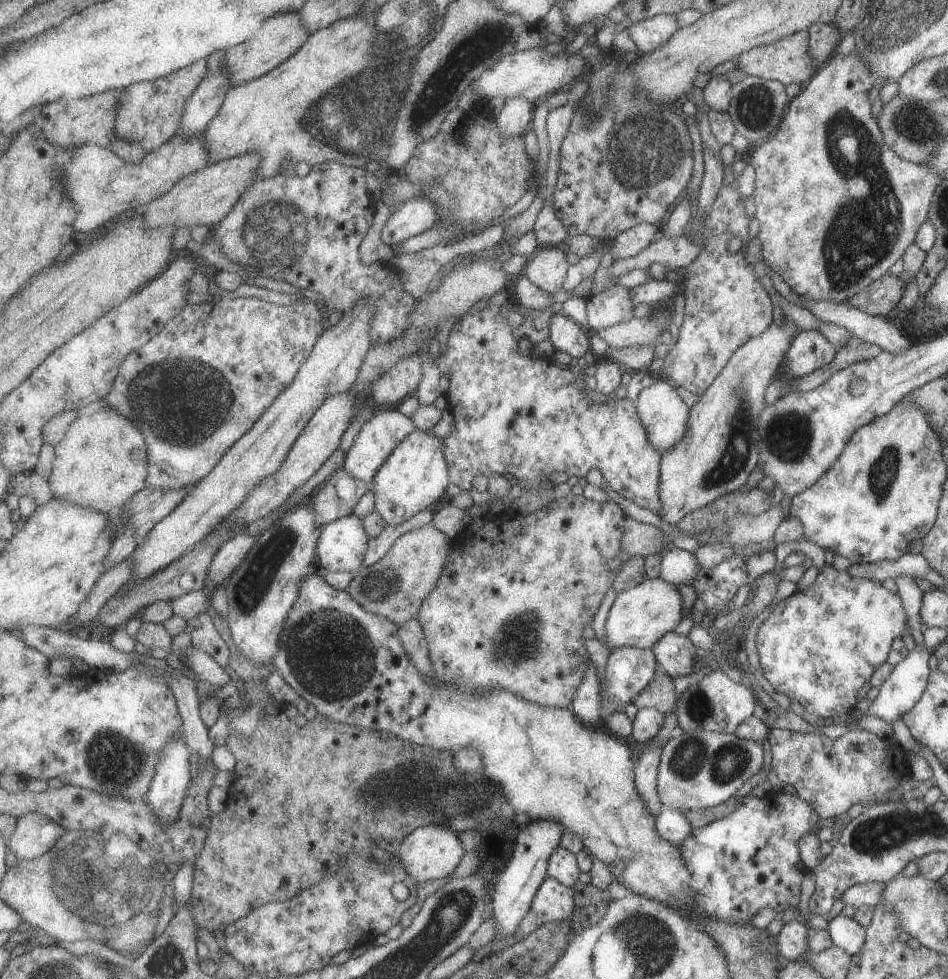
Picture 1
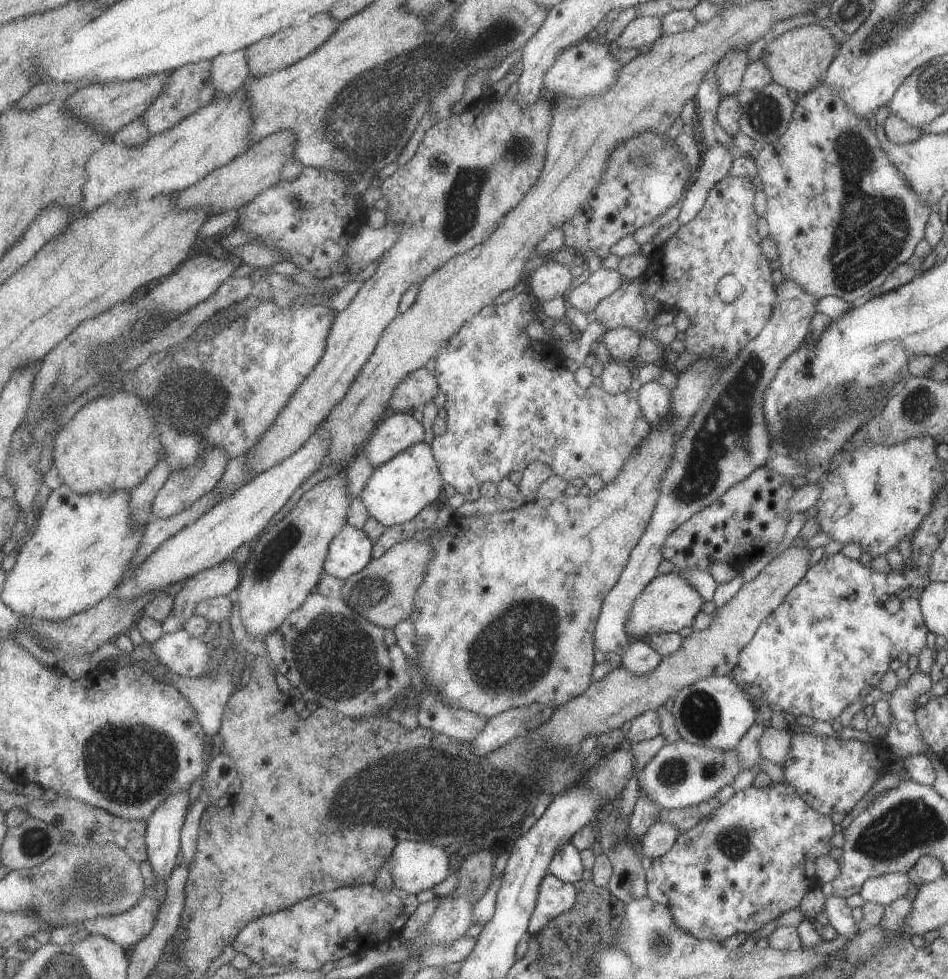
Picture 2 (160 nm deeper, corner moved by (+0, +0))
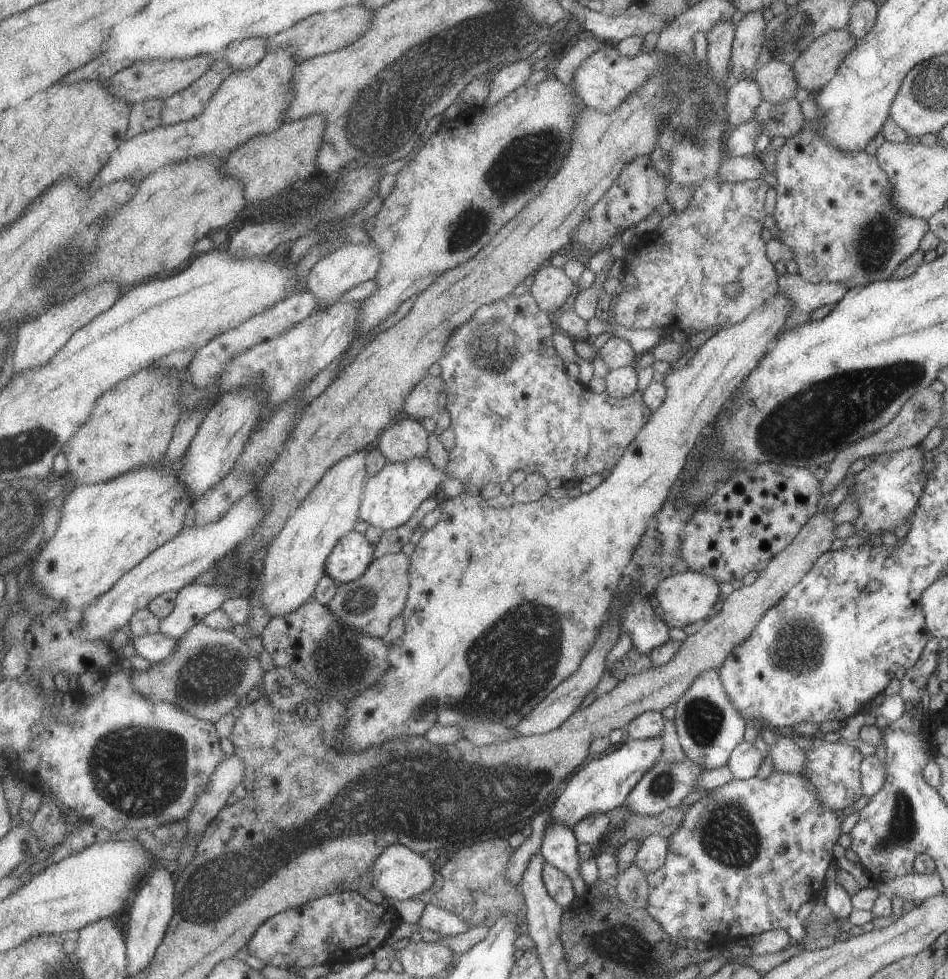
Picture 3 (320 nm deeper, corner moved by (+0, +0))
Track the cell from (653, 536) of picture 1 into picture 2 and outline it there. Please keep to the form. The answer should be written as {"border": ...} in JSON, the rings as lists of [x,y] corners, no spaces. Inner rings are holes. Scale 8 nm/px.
{"border":[[[761,465],[749,473],[743,480],[730,486],[721,496],[718,496],[710,505],[703,507],[699,512],[682,522],[663,543],[661,552],[664,559],[669,560],[676,570],[697,569],[709,573],[711,561],[735,562],[745,555],[745,566],[753,564],[757,558],[771,552],[785,534],[785,526],[791,518],[788,511],[788,500],[797,490],[791,484],[793,477],[781,475],[765,465]]]}

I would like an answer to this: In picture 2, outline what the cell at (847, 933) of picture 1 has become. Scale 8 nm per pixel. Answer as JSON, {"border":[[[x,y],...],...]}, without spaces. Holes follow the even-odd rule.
{"border":[[[830,896],[824,899],[825,916],[837,934],[845,936],[847,943],[859,932],[863,925],[856,923],[852,917],[852,908],[845,903],[845,898]]]}

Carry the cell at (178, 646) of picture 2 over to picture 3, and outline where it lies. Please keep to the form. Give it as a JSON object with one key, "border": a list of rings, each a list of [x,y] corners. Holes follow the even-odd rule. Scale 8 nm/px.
{"border":[[[159,632],[152,635],[130,635],[137,654],[158,663],[167,660],[178,645],[178,640]]]}

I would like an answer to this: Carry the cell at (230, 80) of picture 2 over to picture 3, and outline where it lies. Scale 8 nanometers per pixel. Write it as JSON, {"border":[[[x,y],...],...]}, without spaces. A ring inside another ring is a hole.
{"border":[[[251,37],[245,40],[229,43],[225,59],[229,61],[232,70],[243,70],[254,67],[267,54],[268,46],[263,37]]]}

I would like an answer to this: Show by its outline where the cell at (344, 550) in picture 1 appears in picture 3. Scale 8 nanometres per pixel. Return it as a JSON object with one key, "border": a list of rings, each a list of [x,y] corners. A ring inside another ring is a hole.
{"border":[[[354,530],[341,536],[327,555],[324,574],[337,583],[348,583],[359,578],[374,559],[374,546],[364,534]]]}

